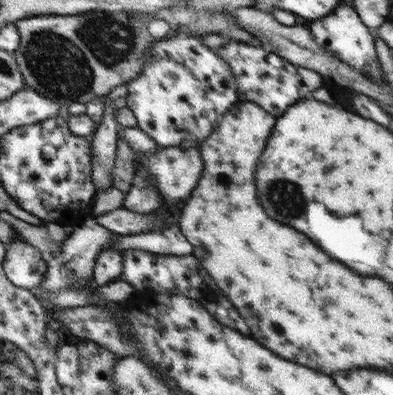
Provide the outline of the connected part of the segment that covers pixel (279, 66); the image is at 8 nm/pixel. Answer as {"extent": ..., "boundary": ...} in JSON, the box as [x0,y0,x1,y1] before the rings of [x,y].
{"extent":[216,39,324,116],"boundary":[[[226,39],[226,42],[226,45],[216,51],[236,72],[245,98],[261,105],[269,113],[272,113],[272,116],[282,116],[286,112],[286,108],[302,98],[308,98],[308,94],[312,94],[316,88],[320,88],[324,84],[321,74],[290,64],[284,60],[285,58],[278,56],[265,46],[241,43],[233,39]]]}

